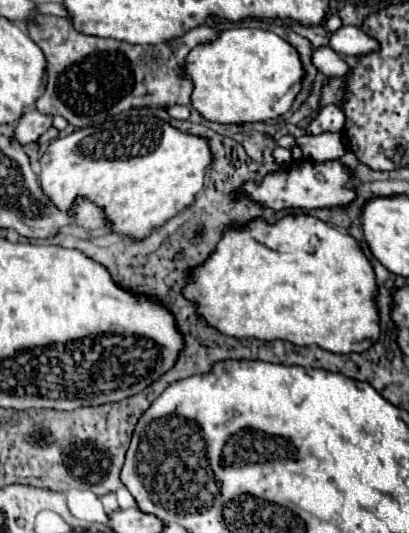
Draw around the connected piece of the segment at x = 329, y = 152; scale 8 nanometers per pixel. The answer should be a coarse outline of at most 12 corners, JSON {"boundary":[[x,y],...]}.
{"boundary":[[342,133],[302,135],[304,159],[332,161],[346,153]]}

